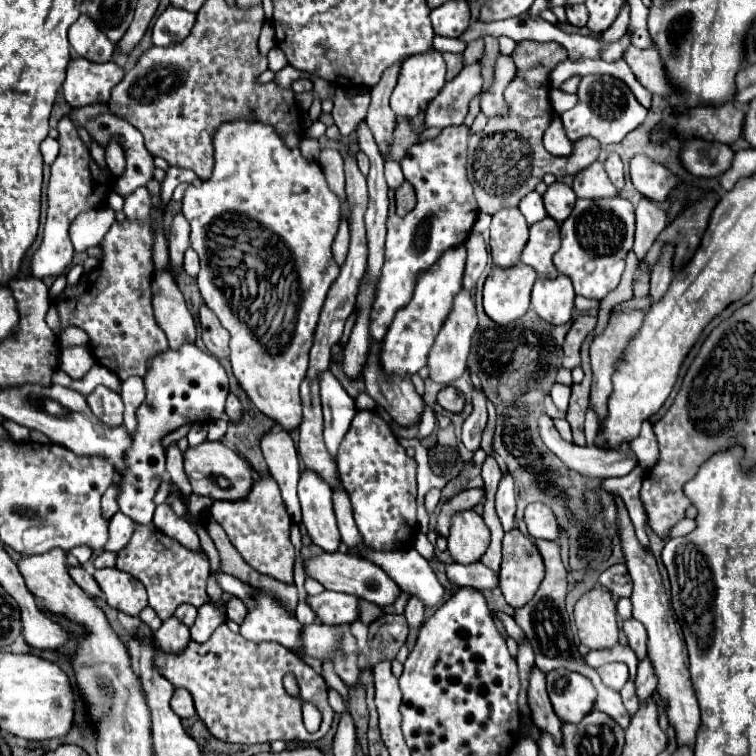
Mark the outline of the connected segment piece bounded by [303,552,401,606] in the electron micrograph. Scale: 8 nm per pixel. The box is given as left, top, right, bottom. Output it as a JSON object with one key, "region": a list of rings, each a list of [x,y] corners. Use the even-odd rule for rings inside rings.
{"region":[[[341,552],[319,554],[319,556],[313,556],[313,558],[305,560],[303,570],[305,570],[307,578],[313,578],[313,580],[321,582],[327,590],[353,594],[353,596],[369,600],[377,606],[387,606],[387,604],[395,602],[397,592],[401,592],[379,566],[373,566],[373,562],[369,562],[361,556],[349,556],[349,554],[341,554]]]}

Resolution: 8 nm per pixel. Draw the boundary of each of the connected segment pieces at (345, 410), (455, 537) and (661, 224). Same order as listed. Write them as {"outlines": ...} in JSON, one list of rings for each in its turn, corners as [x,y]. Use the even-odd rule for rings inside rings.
{"outlines":[[[[327,370],[321,376],[321,402],[325,416],[325,444],[329,454],[337,454],[337,448],[349,430],[349,424],[357,412],[355,400],[343,390],[343,386]]],[[[461,510],[451,518],[451,532],[449,532],[449,552],[455,562],[459,564],[471,564],[485,554],[485,546],[489,544],[489,530],[485,530],[483,518],[475,510]]],[[[645,196],[637,204],[635,214],[637,214],[637,232],[633,252],[637,254],[637,258],[643,258],[649,252],[651,244],[655,242],[657,234],[667,226],[667,216],[655,202],[651,202]]]]}

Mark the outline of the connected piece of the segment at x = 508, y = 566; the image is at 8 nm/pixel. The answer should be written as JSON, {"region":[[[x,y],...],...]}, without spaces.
{"region":[[[519,528],[505,534],[499,588],[507,604],[515,610],[525,606],[537,592],[543,574],[545,566],[535,542],[523,536]]]}

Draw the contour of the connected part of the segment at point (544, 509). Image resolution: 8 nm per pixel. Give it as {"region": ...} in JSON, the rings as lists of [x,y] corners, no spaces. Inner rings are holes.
{"region":[[[535,502],[525,508],[525,524],[531,538],[537,540],[557,540],[559,538],[559,526],[555,520],[555,514],[549,506]]]}

